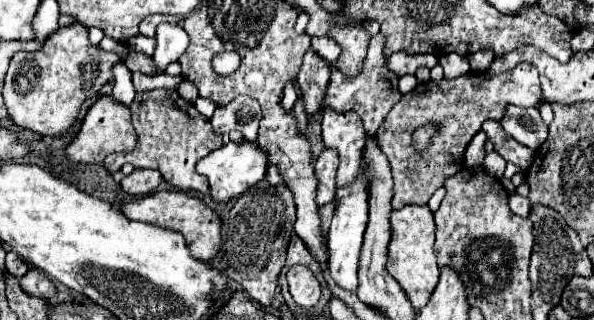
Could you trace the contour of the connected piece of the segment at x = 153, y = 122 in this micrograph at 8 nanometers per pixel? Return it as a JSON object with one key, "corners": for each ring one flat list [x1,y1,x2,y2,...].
{"corners":[[150,90,142,92,130,104,132,124,138,136,136,148,132,154,116,156,110,154,104,166,110,172,116,172,116,162,130,162,134,168,154,168,162,174,164,182,168,182,176,190,194,190,198,194,208,194,208,180,196,172,196,162,210,154,212,150,222,146,222,136,212,134,210,120,200,116,194,104,182,100,174,90]]}

